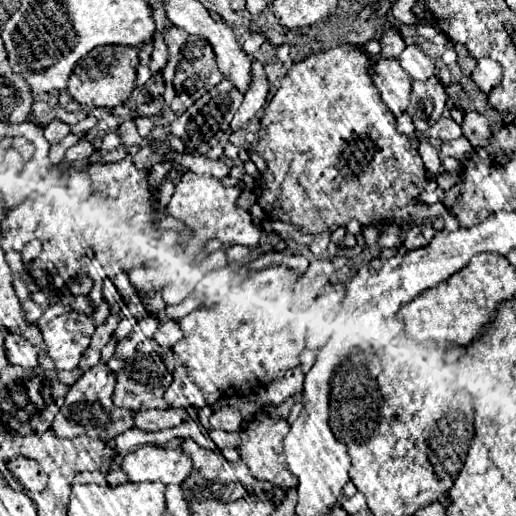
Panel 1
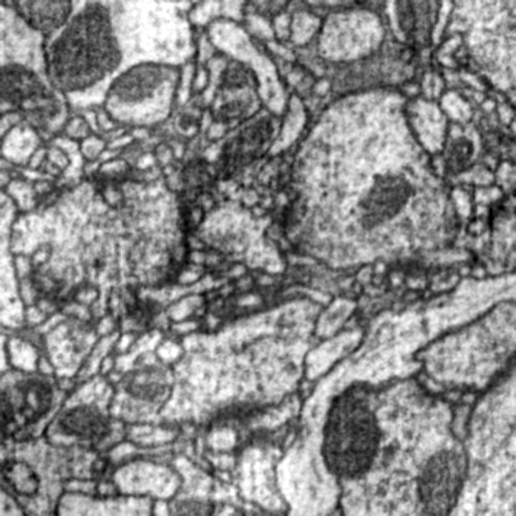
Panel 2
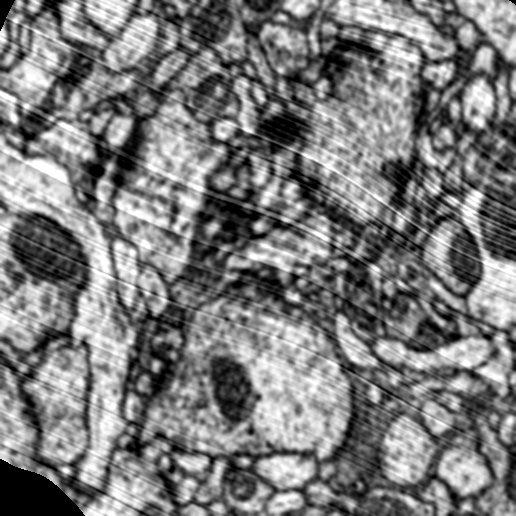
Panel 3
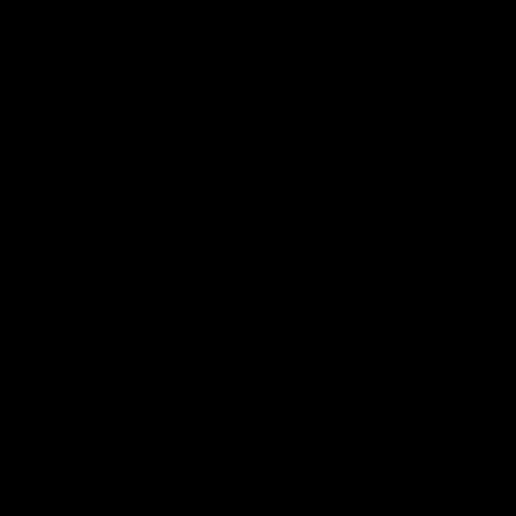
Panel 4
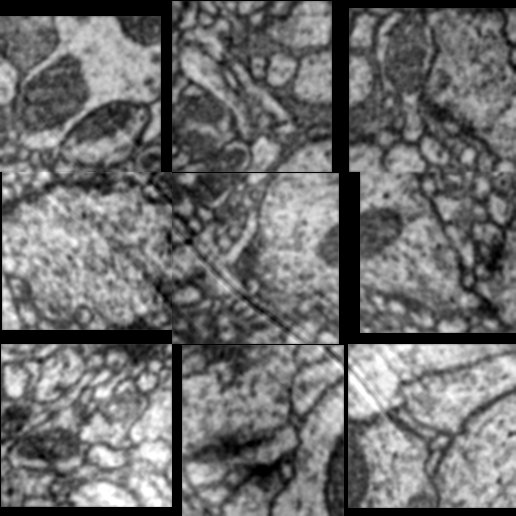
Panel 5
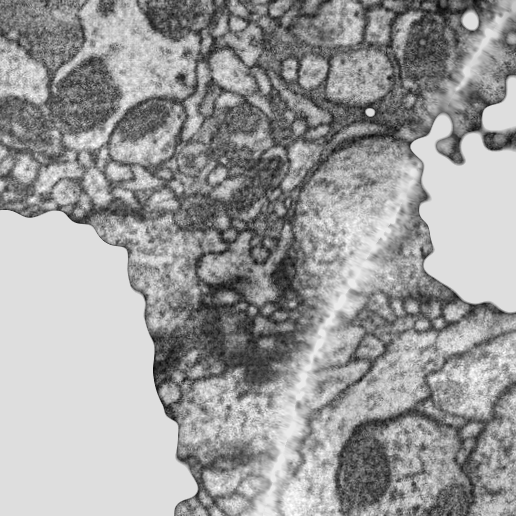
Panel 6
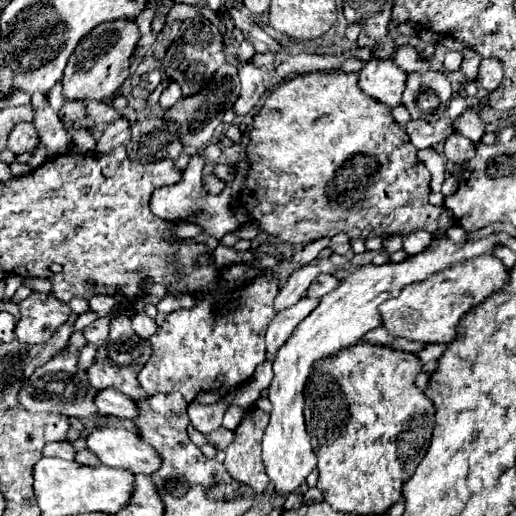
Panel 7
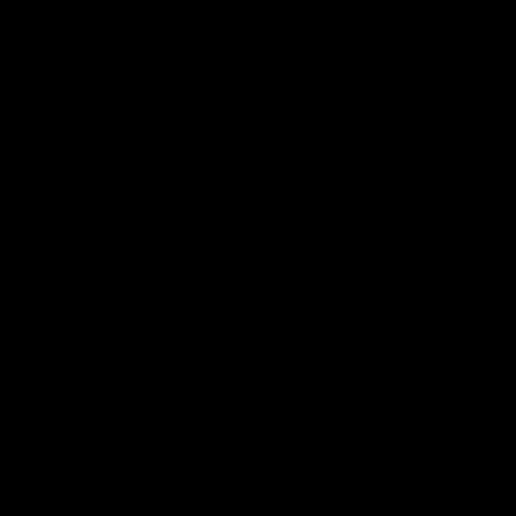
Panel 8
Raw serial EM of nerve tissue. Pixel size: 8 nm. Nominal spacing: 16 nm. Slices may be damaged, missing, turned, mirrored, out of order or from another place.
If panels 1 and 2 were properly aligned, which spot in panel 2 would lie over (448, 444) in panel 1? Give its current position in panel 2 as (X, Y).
(440, 482)

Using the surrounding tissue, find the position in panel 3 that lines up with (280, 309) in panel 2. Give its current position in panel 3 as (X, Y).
(187, 246)

